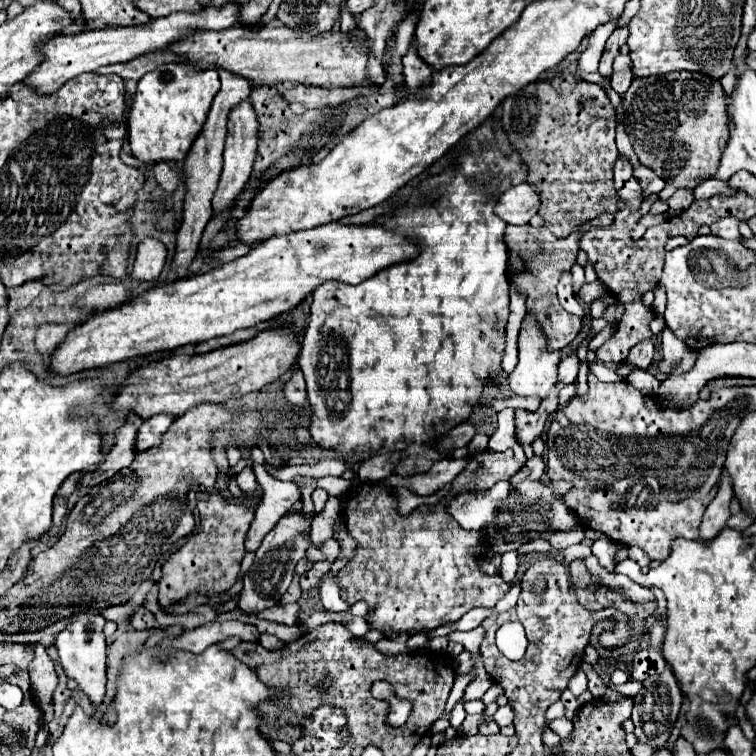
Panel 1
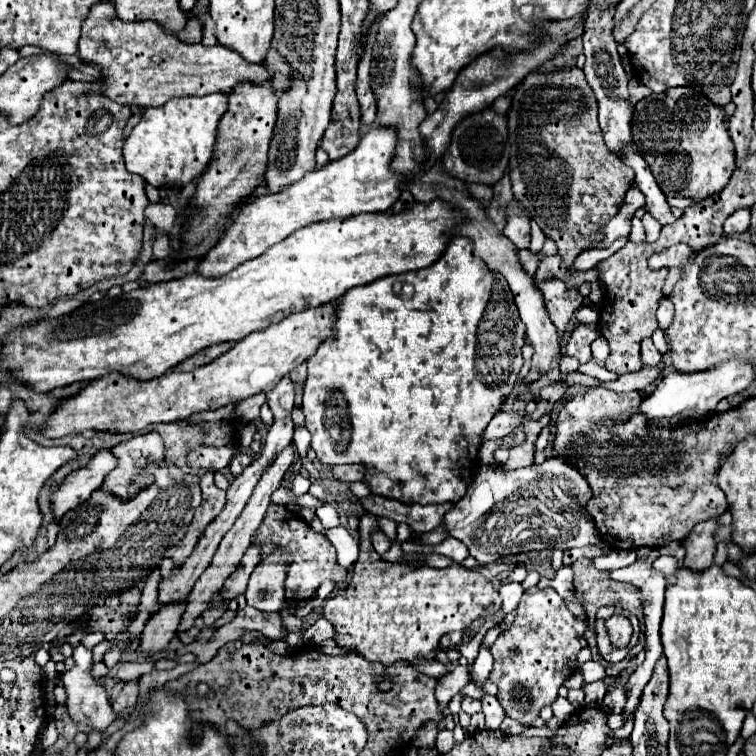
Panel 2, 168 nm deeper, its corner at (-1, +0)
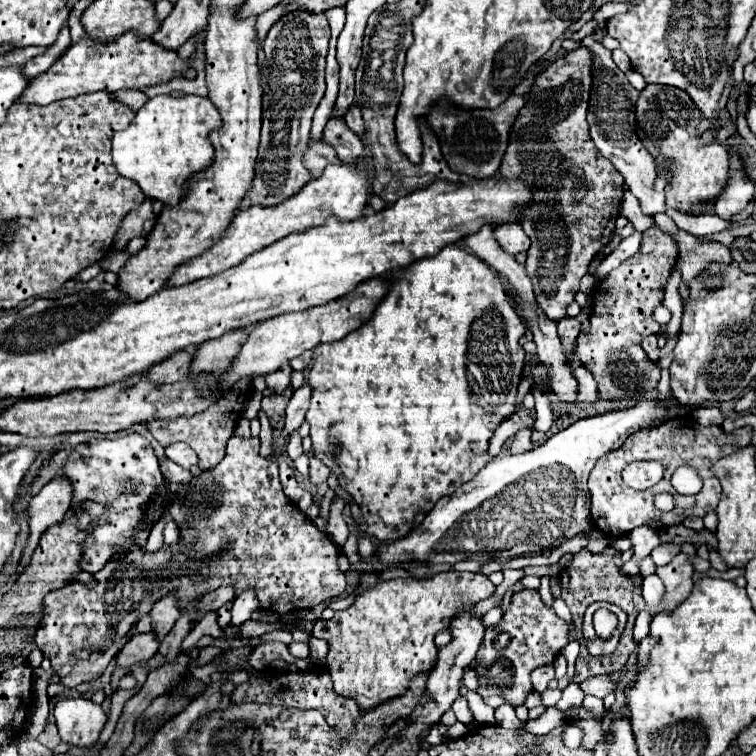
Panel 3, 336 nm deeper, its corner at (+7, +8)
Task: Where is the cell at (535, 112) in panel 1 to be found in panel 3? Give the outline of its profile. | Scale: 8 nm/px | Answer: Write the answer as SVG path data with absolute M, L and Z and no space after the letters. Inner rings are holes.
M577 46L575 50L561 56L547 70L537 76L535 86L531 88L531 100L521 108L509 136L509 146L503 156L499 176L505 180L523 180L529 184L533 192L533 202L525 212L523 230L531 238L531 248L527 250L525 270L533 282L533 292L537 304L543 312L559 322L565 318L565 308L573 302L579 292L579 280L587 274L587 266L591 260L609 244L615 234L615 220L619 216L621 198L623 198L623 178L615 170L615 166L593 146L589 136L589 126L585 120L589 90L591 90L591 64L593 58L585 46ZM573 178L583 178L589 192L581 202L573 200Z

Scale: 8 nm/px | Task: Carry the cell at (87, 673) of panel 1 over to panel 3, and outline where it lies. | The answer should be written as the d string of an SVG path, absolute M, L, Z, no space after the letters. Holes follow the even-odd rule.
M57 698L53 716L61 740L77 748L93 746L99 740L101 728L107 722L101 706L93 704L87 698Z

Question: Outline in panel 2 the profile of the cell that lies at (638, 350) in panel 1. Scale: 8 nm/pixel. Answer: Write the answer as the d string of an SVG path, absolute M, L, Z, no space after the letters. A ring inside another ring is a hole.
M645 338L643 342L641 342L641 362L645 364L645 366L657 366L659 362L661 362L661 352L653 346L653 342L651 342L651 338Z

